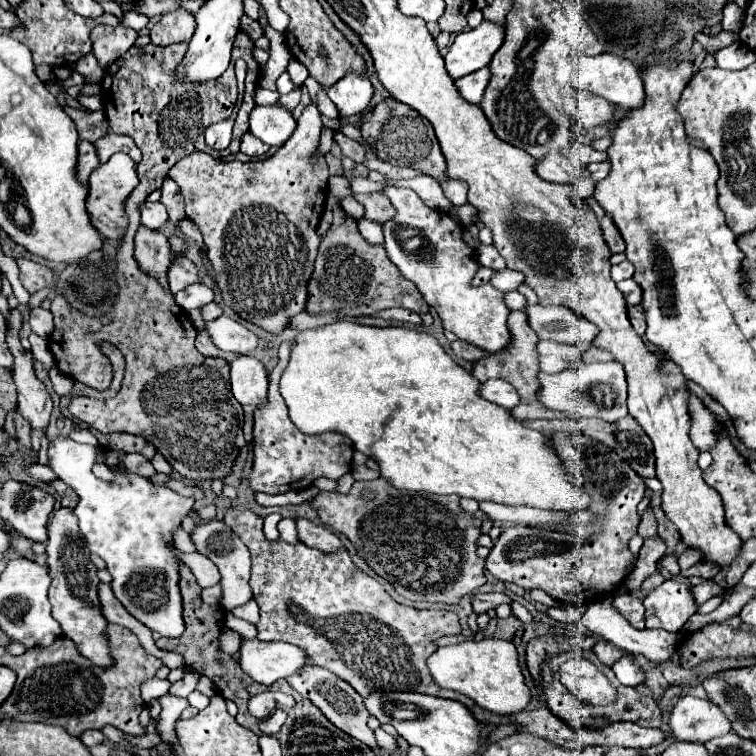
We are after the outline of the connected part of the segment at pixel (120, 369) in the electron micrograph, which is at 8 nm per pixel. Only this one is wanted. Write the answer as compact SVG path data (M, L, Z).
M102 344L102 350L104 350L104 354L112 360L114 373L110 388L108 388L108 390L104 390L100 396L108 396L108 398L112 398L116 396L116 394L118 394L118 390L120 390L120 384L122 384L126 363L124 358L122 358L122 354L120 354L114 346L110 346L110 344Z

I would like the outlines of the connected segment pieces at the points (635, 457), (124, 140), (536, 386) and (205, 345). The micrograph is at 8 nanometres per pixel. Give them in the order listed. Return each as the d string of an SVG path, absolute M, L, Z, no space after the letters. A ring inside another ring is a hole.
M588 418L586 434L610 446L616 454L626 458L626 462L642 476L654 478L654 448L646 432L634 422L634 418L620 418L618 422L604 422L598 418Z
M106 134L106 138L100 138L96 142L98 146L98 156L100 156L100 162L108 162L112 154L116 152L126 152L136 164L142 160L142 152L140 148L134 144L134 140L130 136L120 136L120 134Z
M514 310L510 312L508 316L508 328L512 332L512 342L510 346L502 352L502 354L488 354L484 356L482 360L478 360L474 364L474 370L472 374L480 380L480 382L486 382L490 378L502 378L510 384L514 384L514 388L518 390L518 394L522 396L522 400L534 400L538 390L540 390L540 382L538 382L538 372L540 372L540 366L538 366L538 350L536 350L536 344L538 344L538 336L534 334L534 330L528 326L528 316L524 310Z
M206 330L198 332L198 336L196 336L196 348L204 356L216 356L216 358L226 358L226 360L234 360L236 358L236 354L232 354L232 352L228 354L228 352L222 352L220 348L216 348Z

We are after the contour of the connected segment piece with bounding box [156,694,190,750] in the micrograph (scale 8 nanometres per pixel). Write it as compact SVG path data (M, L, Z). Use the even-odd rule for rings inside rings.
M164 694L160 698L160 706L162 706L162 712L158 716L158 722L156 722L156 730L162 738L164 744L168 744L172 750L178 748L178 740L176 740L176 722L182 714L184 708L190 706L190 702L186 698L178 698L178 696L172 696L172 694Z

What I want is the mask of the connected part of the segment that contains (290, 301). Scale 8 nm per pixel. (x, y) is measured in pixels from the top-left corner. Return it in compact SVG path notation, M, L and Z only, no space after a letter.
M310 102L302 116L296 122L296 130L286 140L278 152L260 162L224 162L220 158L212 158L206 152L192 152L172 166L170 178L178 182L184 192L186 216L198 226L206 244L206 256L212 262L216 286L226 302L240 318L268 330L282 332L288 328L288 320L300 312L304 312L308 290L306 284L314 270L314 258L320 244L316 228L320 224L326 194L328 194L328 166L324 158L316 158L314 152L320 142L322 130L322 114L314 102Z

